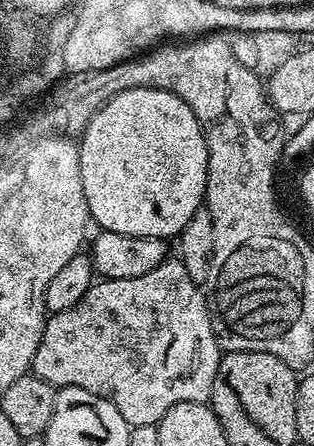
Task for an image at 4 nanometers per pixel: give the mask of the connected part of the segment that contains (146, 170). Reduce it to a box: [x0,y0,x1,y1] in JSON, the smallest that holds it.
[79,87,208,240]

